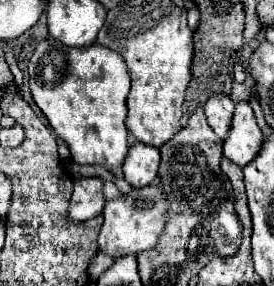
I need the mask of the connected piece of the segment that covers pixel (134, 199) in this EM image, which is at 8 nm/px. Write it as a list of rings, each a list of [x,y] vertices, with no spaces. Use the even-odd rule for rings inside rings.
[[[144,186],[132,194],[108,200],[104,206],[104,224],[98,234],[98,250],[114,260],[154,248],[166,224],[166,196],[158,186]]]

